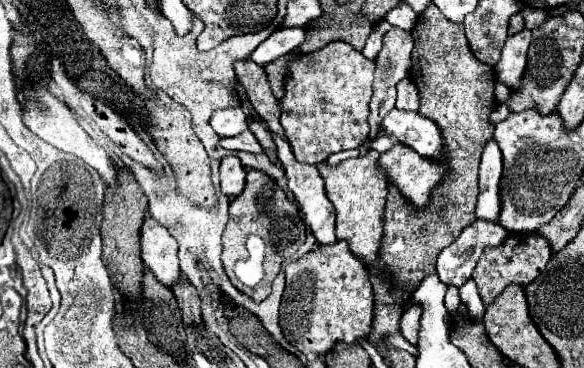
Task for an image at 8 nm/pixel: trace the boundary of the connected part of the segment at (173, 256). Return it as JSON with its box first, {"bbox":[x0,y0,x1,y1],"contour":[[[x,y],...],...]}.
{"bbox":[140,216,180,286],"contour":[[[146,216],[142,222],[140,250],[144,266],[148,266],[162,284],[172,286],[180,278],[178,244],[170,232],[152,216]]]}

